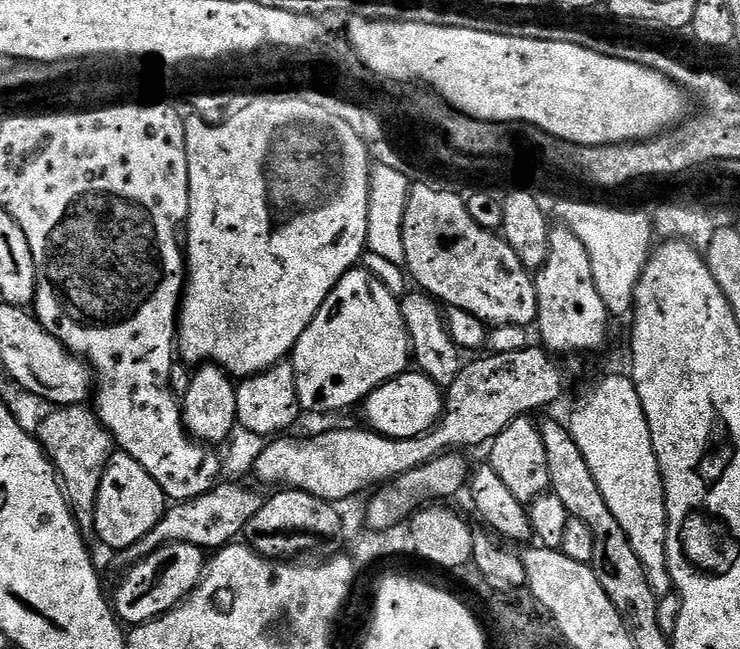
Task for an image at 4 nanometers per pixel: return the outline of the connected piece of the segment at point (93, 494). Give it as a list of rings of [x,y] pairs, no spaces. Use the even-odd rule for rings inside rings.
[[[66,404],[51,409],[52,413],[40,424],[40,429],[35,429],[34,435],[40,441],[44,451],[48,453],[49,460],[56,467],[56,475],[60,477],[60,483],[66,489],[72,512],[76,515],[76,522],[81,532],[85,534],[95,533],[96,530],[96,503],[98,502],[98,486],[102,486],[102,474],[110,462],[114,451],[112,433],[108,427],[100,421],[99,416],[91,407],[84,404]]]

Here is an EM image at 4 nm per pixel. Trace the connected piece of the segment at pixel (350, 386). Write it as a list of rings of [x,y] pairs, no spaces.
[[[363,266],[351,268],[348,273],[334,286],[334,290],[326,298],[326,302],[318,310],[318,314],[310,322],[310,326],[302,334],[302,338],[298,338],[296,347],[290,353],[290,363],[294,366],[294,378],[298,386],[298,402],[301,409],[305,413],[308,412],[340,412],[343,408],[352,408],[368,399],[368,395],[380,388],[388,380],[392,380],[401,372],[405,371],[410,364],[410,345],[408,343],[408,331],[404,325],[402,318],[402,310],[400,309],[400,300],[394,294],[390,294],[390,290],[386,290],[386,286],[378,278],[374,278],[374,274],[370,274]]]

